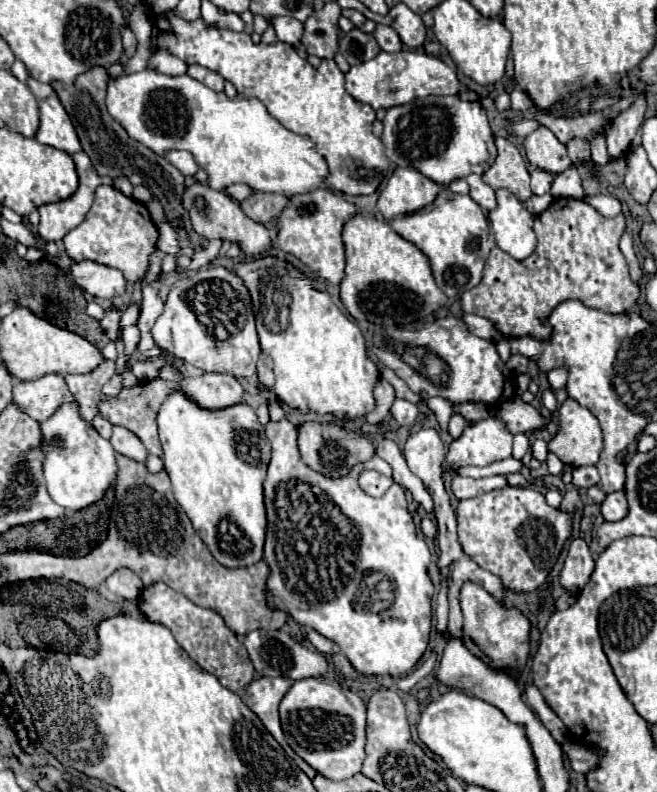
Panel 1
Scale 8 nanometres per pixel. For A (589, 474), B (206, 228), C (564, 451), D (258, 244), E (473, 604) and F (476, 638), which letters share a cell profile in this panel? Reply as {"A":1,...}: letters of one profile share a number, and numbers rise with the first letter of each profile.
{"A":1,"B":2,"C":3,"D":2,"E":4,"F":4}

